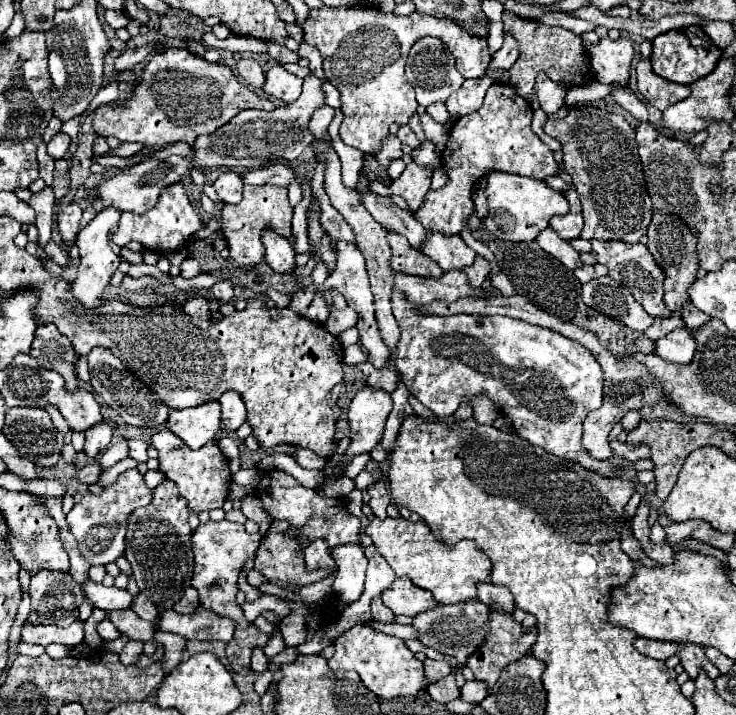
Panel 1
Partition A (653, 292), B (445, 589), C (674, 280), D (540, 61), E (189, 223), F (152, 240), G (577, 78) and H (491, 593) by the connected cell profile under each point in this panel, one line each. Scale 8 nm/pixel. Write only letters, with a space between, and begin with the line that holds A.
A
B
C
D G
E F
H

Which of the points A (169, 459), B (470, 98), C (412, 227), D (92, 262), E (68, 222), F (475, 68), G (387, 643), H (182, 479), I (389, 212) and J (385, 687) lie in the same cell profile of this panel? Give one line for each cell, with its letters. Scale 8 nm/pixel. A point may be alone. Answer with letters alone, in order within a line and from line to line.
A H
B
C I
D
E
F
G J

